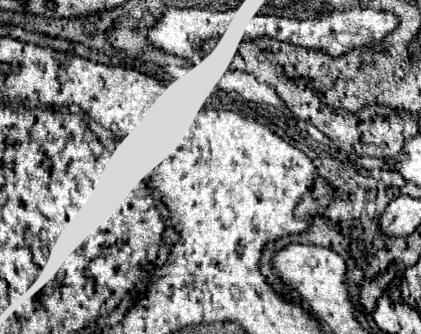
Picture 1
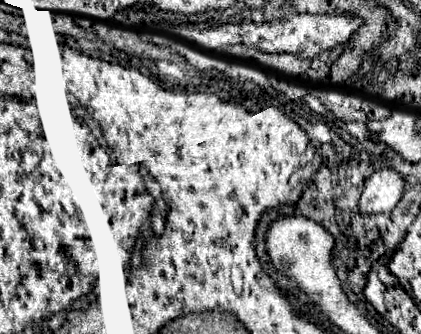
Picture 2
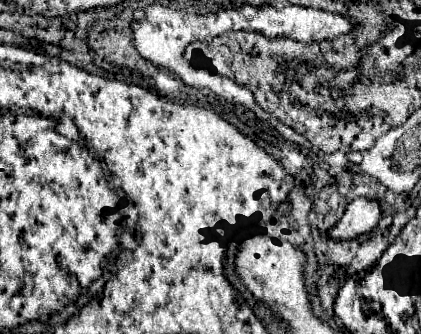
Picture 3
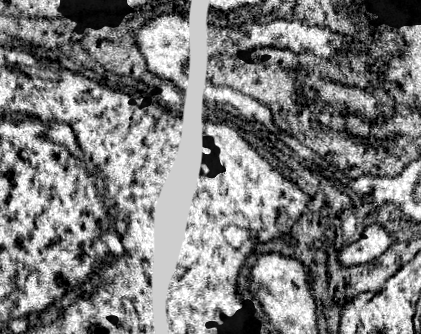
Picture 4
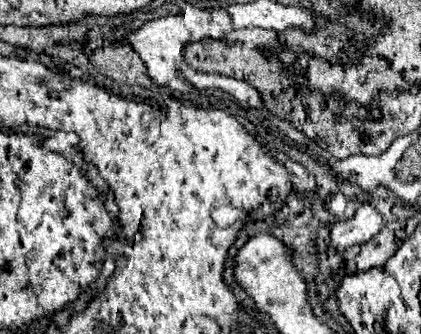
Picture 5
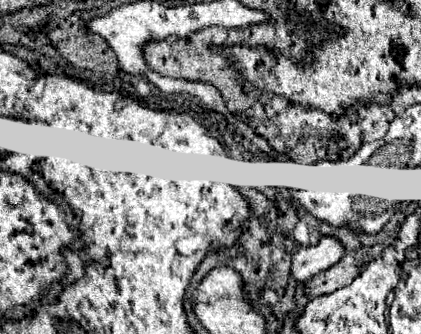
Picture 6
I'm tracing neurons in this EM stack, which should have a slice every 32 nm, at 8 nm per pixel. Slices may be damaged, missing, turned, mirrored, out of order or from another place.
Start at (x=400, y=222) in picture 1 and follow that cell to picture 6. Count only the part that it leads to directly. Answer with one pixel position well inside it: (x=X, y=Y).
(x=308, y=261)

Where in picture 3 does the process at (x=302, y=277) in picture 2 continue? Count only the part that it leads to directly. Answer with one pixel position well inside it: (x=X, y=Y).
(x=274, y=270)

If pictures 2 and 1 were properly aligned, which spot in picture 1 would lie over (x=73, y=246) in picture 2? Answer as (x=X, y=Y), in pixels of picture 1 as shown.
(x=92, y=263)

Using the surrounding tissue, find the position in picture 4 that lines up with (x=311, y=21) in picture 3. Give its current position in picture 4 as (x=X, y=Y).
(x=336, y=41)

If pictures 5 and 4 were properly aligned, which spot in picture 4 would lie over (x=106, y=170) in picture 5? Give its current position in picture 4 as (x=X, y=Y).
(x=95, y=163)

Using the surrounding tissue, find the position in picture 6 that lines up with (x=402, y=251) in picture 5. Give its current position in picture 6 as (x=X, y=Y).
(x=367, y=271)

